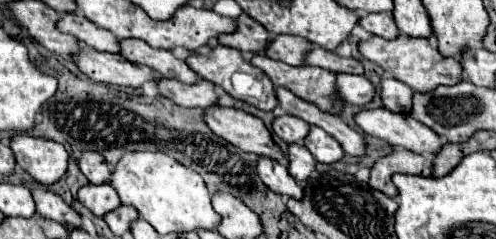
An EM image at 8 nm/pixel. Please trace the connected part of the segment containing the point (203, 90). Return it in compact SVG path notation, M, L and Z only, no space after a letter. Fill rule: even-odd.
M158 77L158 81L154 81L158 91L168 97L170 101L182 105L182 107L208 107L212 103L218 103L218 95L214 93L214 87L210 81L200 79L194 85L186 85L180 83L176 79L168 79L168 77Z

